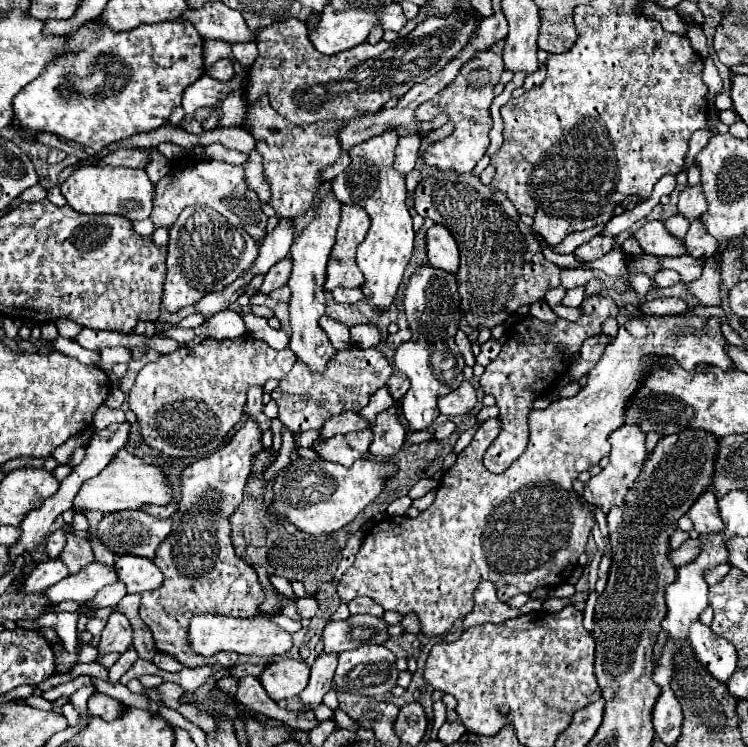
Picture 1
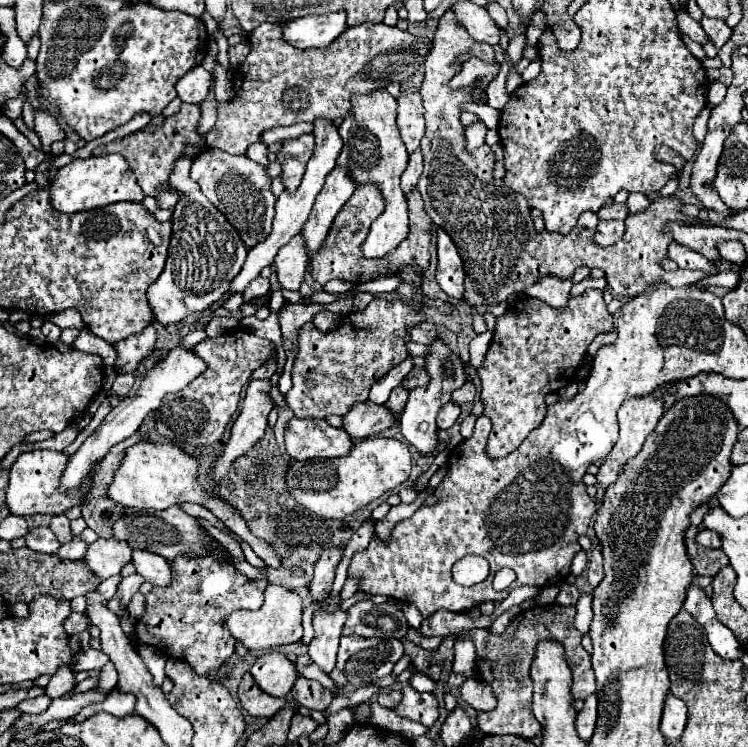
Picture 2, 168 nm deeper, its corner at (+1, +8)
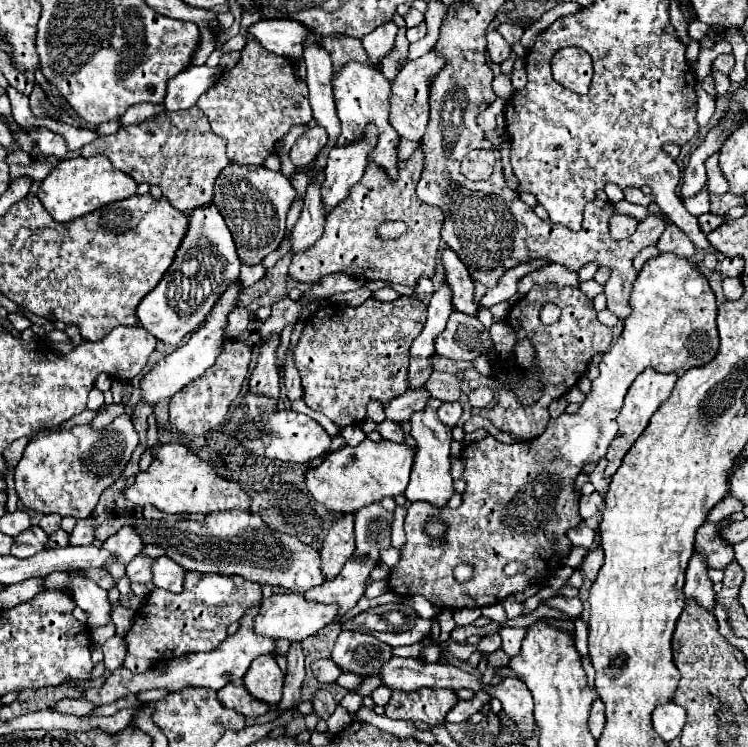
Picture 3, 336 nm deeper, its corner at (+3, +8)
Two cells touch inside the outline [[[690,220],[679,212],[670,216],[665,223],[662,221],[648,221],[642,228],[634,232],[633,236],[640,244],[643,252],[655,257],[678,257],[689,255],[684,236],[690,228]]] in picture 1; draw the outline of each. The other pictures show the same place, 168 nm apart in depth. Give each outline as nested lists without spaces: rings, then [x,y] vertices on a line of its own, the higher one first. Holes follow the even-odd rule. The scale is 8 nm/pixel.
[[[680,212],[677,215],[675,214],[674,216],[670,216],[670,218],[666,219],[664,223],[665,227],[667,227],[668,230],[671,230],[671,234],[680,240],[684,239],[684,236],[690,228],[690,224],[690,220],[686,219],[686,217],[681,215]]]
[[[648,221],[642,228],[634,232],[634,237],[640,244],[643,252],[655,257],[678,257],[689,255],[683,240],[674,237],[671,230],[665,227],[662,221]]]

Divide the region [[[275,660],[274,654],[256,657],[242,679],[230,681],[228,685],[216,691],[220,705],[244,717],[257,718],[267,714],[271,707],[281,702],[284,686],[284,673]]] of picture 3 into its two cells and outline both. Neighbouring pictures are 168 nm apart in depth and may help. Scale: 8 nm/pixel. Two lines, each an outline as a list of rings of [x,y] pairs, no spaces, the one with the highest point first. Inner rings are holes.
[[[274,654],[256,657],[242,677],[251,697],[271,707],[281,702],[284,686],[284,673],[275,660]]]
[[[243,679],[230,681],[228,685],[216,692],[220,705],[244,715],[244,717],[257,718],[267,714],[271,708],[267,703],[262,703],[251,697],[251,694],[243,686]]]

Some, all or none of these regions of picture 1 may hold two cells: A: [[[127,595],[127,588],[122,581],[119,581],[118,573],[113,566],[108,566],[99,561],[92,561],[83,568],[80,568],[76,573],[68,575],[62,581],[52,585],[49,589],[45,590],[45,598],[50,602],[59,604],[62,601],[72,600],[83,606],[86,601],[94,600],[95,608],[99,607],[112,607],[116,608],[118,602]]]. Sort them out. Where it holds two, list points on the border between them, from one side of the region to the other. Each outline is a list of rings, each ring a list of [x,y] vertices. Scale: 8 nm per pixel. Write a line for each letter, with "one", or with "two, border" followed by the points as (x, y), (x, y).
A: two, border (118, 581), (116, 580), (104, 586), (93, 599)

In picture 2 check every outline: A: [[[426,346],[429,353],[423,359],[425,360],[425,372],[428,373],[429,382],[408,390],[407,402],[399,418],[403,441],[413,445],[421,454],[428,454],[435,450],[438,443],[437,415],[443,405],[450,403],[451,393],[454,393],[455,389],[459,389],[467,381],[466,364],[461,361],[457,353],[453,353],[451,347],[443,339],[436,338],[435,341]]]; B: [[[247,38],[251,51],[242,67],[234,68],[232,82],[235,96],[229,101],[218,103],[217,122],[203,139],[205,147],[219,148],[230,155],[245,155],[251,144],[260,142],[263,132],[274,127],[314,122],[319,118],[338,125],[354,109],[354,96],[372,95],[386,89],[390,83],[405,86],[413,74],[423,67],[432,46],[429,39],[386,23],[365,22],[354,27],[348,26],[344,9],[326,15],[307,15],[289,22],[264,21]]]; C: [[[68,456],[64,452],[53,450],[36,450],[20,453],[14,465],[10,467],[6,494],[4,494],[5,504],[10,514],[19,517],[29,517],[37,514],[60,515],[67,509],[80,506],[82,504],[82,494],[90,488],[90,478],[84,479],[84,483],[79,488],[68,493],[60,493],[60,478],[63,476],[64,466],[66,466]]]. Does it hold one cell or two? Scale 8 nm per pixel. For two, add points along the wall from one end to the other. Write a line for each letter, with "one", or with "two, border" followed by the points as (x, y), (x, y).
A: one
B: two, border (286, 22), (282, 35), (299, 48), (324, 47), (348, 26)
C: one

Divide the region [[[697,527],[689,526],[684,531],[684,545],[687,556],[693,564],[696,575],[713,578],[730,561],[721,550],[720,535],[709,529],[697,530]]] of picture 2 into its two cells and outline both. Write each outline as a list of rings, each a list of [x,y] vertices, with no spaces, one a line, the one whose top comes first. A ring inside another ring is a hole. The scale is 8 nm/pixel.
[[[689,526],[684,531],[684,545],[686,545],[687,556],[693,564],[696,575],[713,578],[723,567],[730,564],[730,561],[721,548],[700,548],[695,542],[696,534],[698,534],[697,529],[697,527]]]
[[[701,529],[696,534],[695,542],[700,548],[719,549],[721,547],[720,535],[709,529]]]

